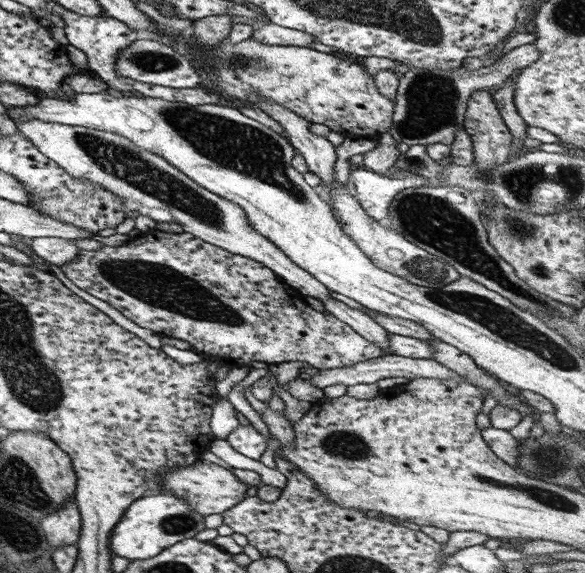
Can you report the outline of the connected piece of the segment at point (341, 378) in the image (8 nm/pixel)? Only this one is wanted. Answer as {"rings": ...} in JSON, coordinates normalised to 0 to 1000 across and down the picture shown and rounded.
{"rings":[[[656,618],[644,625],[638,623],[634,628],[624,628],[621,632],[609,632],[595,640],[571,642],[571,644],[545,644],[523,660],[542,677],[556,677],[556,674],[566,674],[566,670],[588,670],[590,674],[600,674],[603,670],[634,670],[643,668],[653,660],[668,658],[740,658],[749,661],[771,661],[781,668],[795,668],[798,663],[791,663],[785,653],[778,653],[774,646],[754,639],[750,632],[744,628],[725,625],[696,625],[689,621],[679,621],[672,618]]]}

